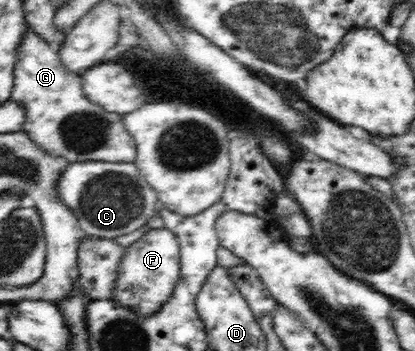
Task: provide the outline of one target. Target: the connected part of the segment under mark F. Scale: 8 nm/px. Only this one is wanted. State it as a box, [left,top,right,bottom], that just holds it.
[110,228,180,318]

